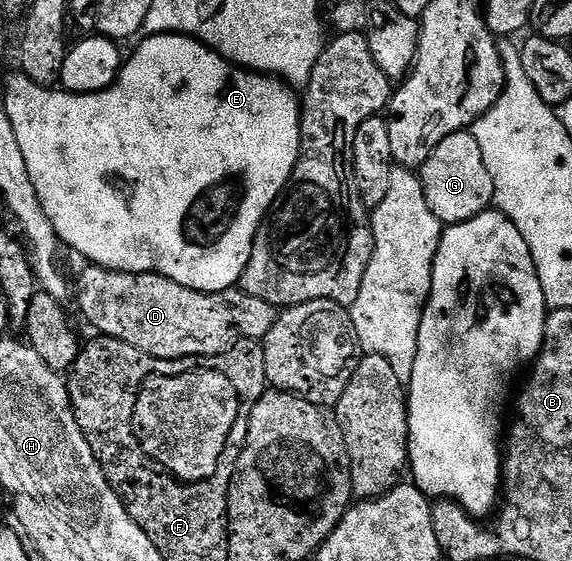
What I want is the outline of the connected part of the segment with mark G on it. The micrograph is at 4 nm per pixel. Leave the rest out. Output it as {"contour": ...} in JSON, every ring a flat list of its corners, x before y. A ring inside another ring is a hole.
{"contour":[[471,131,455,132,442,138,442,142,438,142,438,146,432,149,426,162,420,165,418,175,422,195,433,217,439,223,441,220,441,225,461,224,470,218,481,216,483,212,489,211,493,203,492,180,484,168,484,161,480,158]]}

